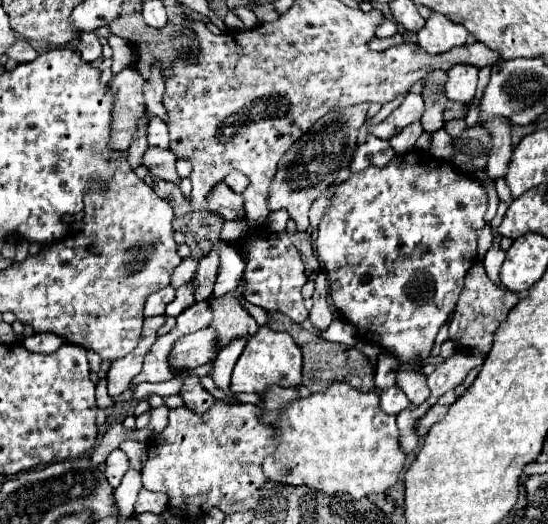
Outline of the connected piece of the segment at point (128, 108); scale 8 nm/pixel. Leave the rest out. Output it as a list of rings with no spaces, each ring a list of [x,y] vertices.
[[[123,69],[121,73],[113,75],[109,83],[110,91],[113,94],[113,121],[111,121],[111,149],[127,149],[135,123],[139,115],[145,113],[145,101],[143,101],[143,77],[137,69]]]

